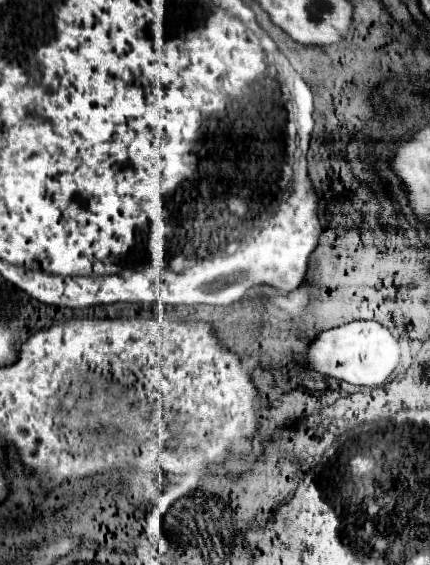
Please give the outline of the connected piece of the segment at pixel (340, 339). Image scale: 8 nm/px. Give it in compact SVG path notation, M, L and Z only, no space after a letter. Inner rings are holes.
M352 321L336 329L322 331L316 341L308 347L304 359L296 355L298 361L304 361L308 367L330 375L338 381L348 381L354 385L382 385L402 361L402 347L394 339L388 327L378 321Z

